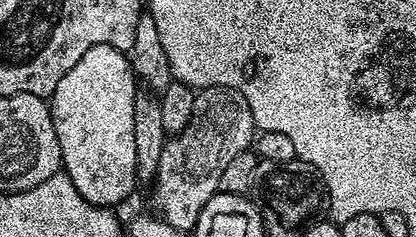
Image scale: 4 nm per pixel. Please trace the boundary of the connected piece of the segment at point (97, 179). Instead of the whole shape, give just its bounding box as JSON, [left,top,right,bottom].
[50,45,138,208]

